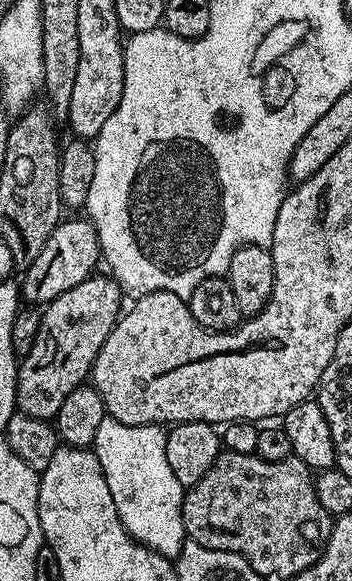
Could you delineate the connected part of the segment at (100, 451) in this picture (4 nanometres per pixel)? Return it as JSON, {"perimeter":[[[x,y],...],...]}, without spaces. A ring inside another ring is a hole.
{"perimeter":[[[107,416],[99,424],[99,432],[95,432],[91,449],[105,473],[123,529],[139,545],[176,560],[187,541],[181,515],[187,490],[175,472],[171,472],[171,464],[167,464],[166,433],[166,427],[161,424],[128,426]]]}

